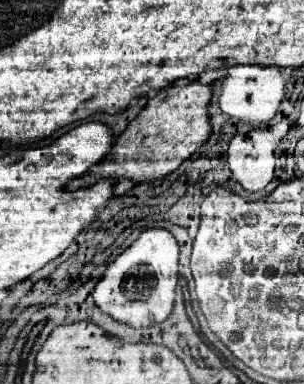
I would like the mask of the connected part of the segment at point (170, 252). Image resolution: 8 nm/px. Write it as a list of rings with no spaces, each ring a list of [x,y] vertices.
[[[146,229],[122,255],[102,273],[94,287],[96,305],[130,327],[152,327],[168,319],[174,307],[178,283],[178,243],[166,229]]]

